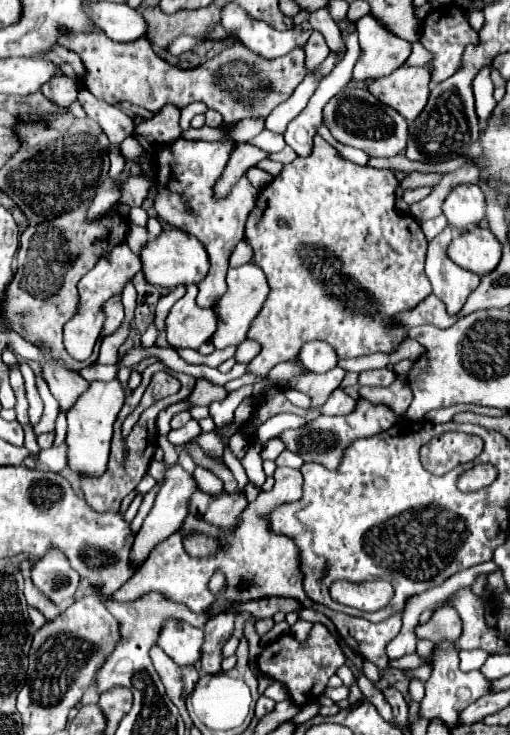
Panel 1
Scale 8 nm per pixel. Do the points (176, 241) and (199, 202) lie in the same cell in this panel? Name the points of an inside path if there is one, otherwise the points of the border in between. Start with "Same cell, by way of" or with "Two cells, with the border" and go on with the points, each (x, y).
Two cells, with the border (166, 227), (176, 228), (194, 235), (204, 244), (210, 258), (211, 267), (209, 275), (200, 284), (197, 284)

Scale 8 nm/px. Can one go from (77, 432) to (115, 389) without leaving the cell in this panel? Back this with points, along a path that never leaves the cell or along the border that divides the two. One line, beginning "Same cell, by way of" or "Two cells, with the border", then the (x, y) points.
Same cell, by way of (76, 423)

